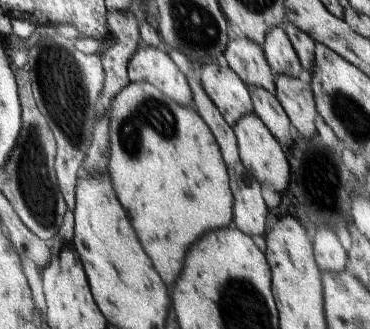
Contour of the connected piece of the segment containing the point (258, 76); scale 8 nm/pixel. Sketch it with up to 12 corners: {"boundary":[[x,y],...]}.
{"boundary":[[242,36],[225,57],[248,87],[275,96],[273,72],[262,47]]}

